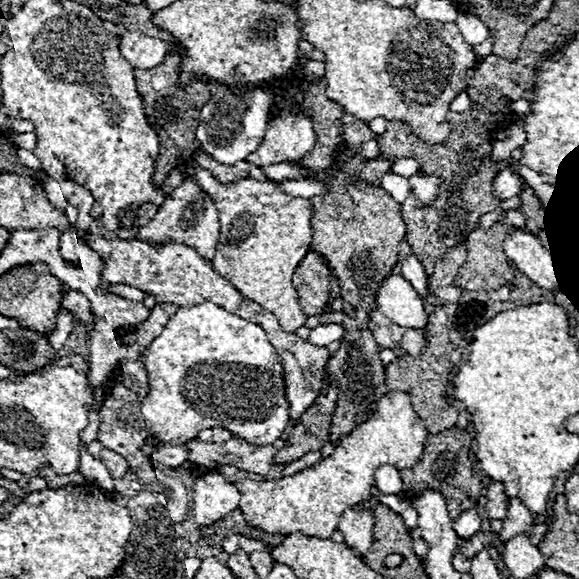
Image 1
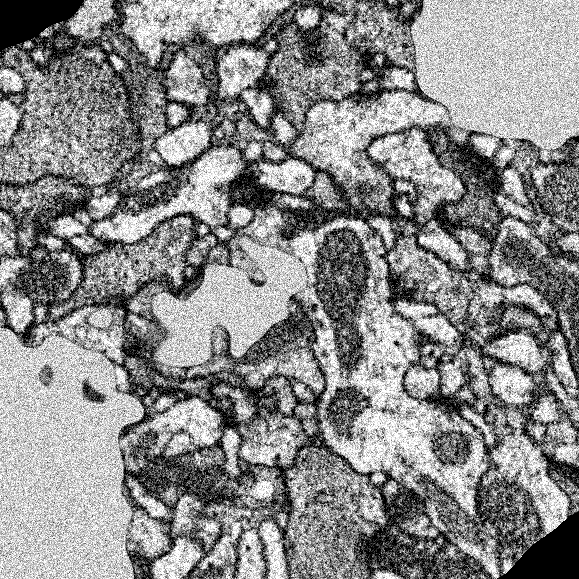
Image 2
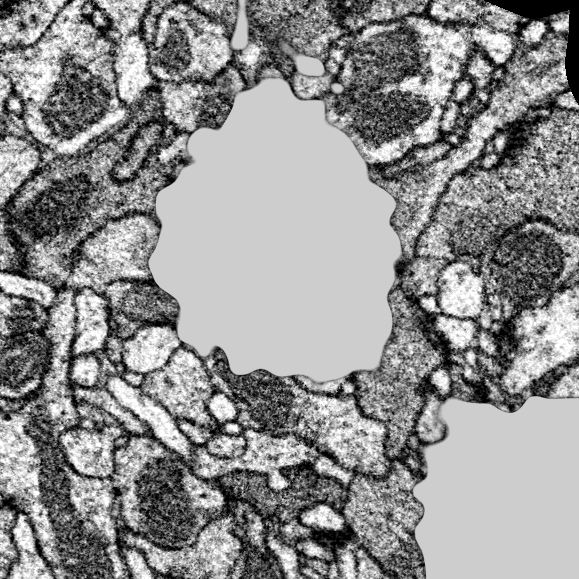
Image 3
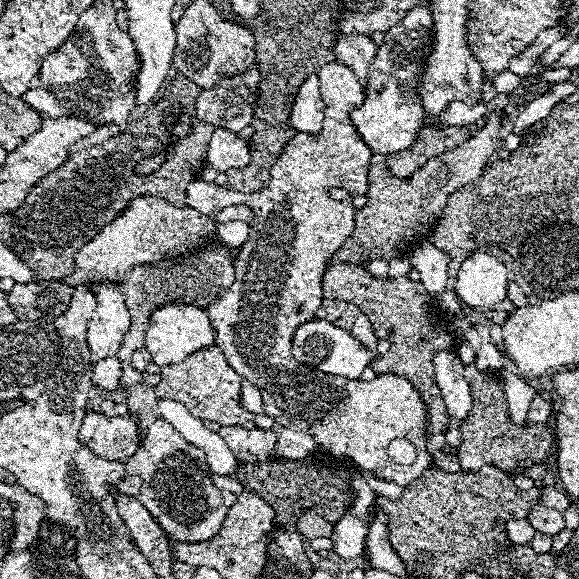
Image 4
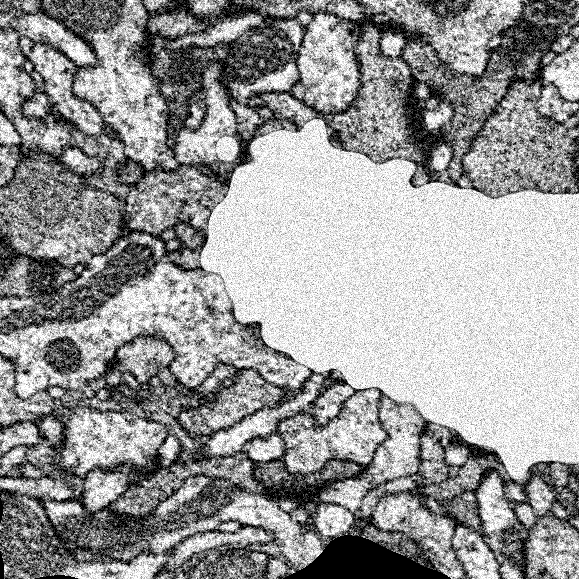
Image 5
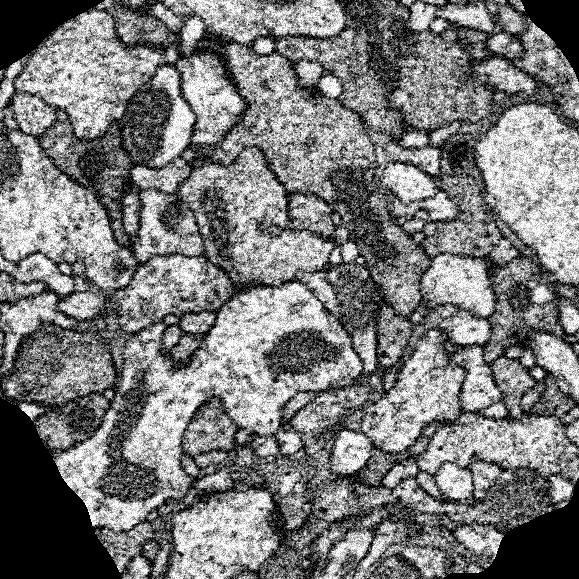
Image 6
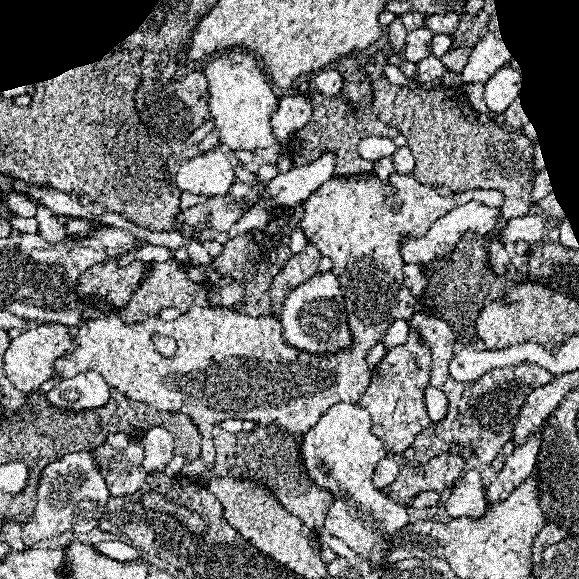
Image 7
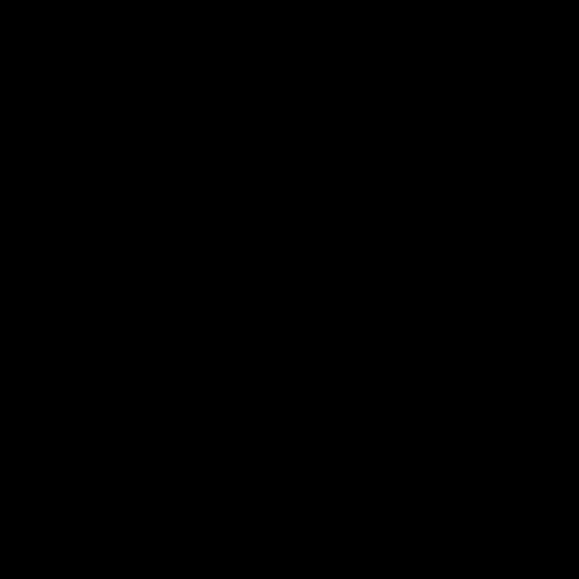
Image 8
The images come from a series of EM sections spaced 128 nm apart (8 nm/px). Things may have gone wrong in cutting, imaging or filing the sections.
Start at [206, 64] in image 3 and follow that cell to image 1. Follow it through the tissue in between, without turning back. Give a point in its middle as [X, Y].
[189, 216]

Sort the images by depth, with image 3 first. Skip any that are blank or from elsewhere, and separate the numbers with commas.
3, 4, 7, 2, 5, 6, 1

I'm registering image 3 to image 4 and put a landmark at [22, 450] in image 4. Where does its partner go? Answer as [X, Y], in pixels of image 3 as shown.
[2, 460]

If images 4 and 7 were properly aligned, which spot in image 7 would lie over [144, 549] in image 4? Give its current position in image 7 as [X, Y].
[564, 421]

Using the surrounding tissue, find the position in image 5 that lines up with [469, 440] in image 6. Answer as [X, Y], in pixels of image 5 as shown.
[368, 492]

